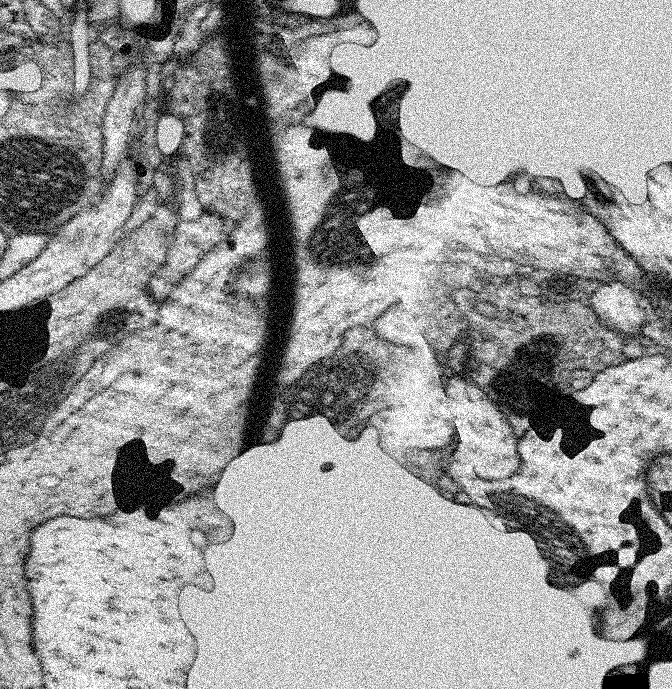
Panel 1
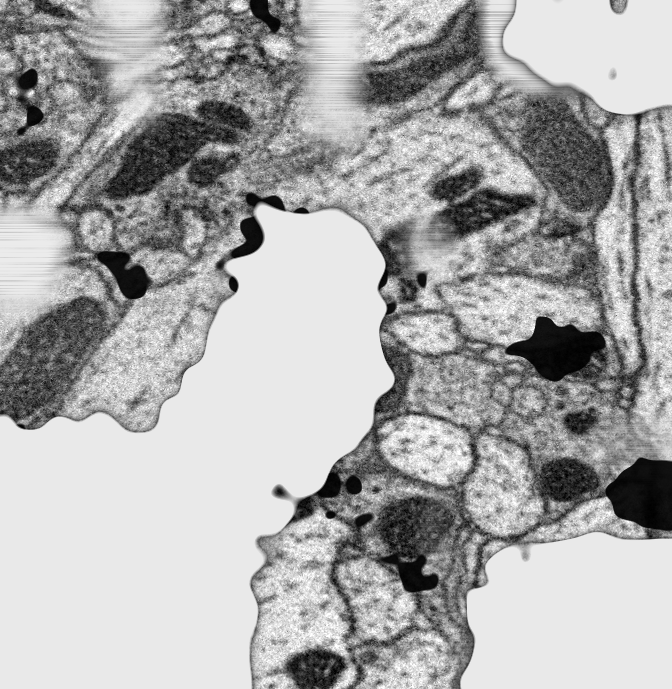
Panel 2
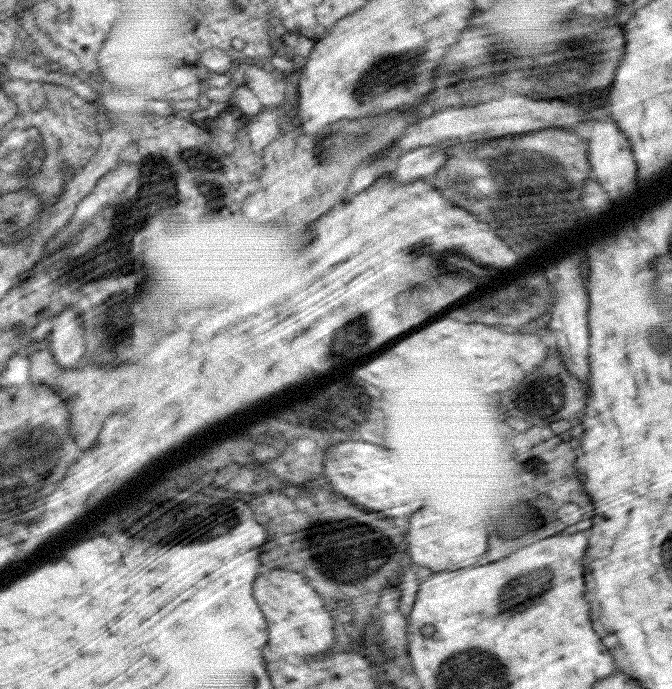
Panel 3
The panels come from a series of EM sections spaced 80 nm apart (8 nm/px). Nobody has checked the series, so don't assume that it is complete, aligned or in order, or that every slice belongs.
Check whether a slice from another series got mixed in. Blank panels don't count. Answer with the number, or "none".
none

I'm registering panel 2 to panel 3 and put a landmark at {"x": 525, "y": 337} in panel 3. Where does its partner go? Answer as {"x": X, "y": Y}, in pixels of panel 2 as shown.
{"x": 569, "y": 295}

